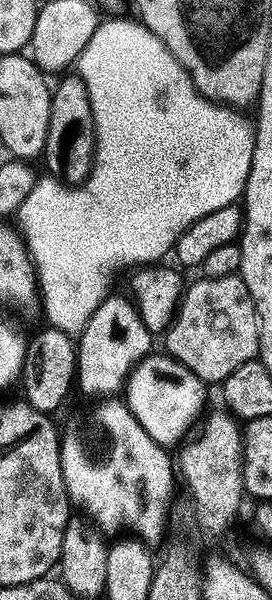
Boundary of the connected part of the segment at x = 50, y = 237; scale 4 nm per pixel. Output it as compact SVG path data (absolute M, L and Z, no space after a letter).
M137 20L103 22L94 35L90 45L83 51L78 64L78 74L87 86L90 93L91 107L94 109L96 125L96 161L92 169L92 175L79 187L69 187L59 181L49 182L49 187L38 185L26 197L26 201L20 206L18 212L18 230L28 247L28 255L32 258L32 264L36 267L36 277L40 285L40 298L42 311L51 321L50 326L67 335L79 337L84 331L85 323L94 317L104 300L110 295L110 291L104 288L104 271L116 275L127 267L139 269L161 262L163 255L171 256L176 243L184 234L194 226L202 217L210 217L210 213L218 213L218 209L239 204L244 194L244 186L248 183L250 169L254 161L254 149L256 148L256 132L251 122L243 119L239 110L231 107L221 107L218 103L212 103L198 93L198 89L192 83L191 77L182 69L182 65L166 49L166 45L158 37L148 32L147 27Z

